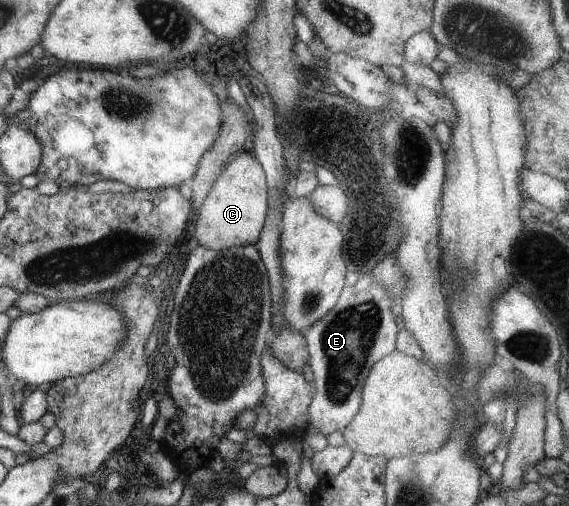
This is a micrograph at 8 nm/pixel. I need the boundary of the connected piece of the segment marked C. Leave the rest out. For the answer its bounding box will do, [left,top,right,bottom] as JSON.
[194,147,268,251]

